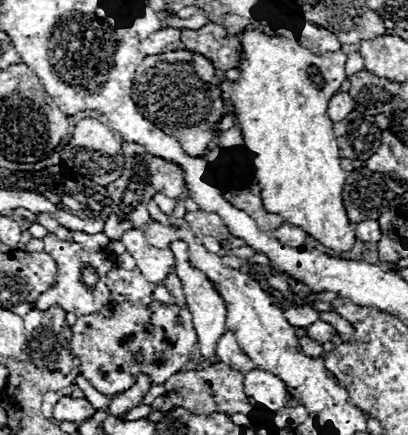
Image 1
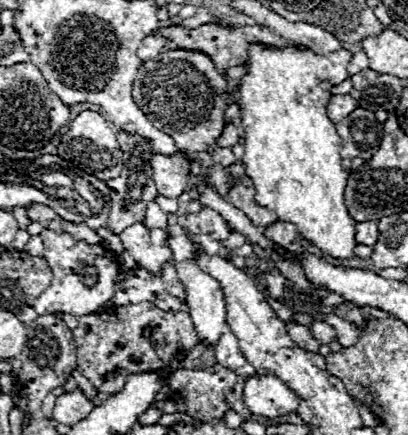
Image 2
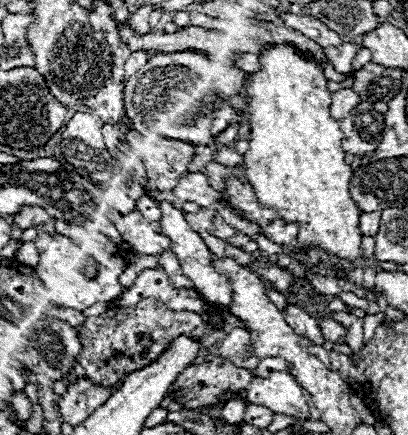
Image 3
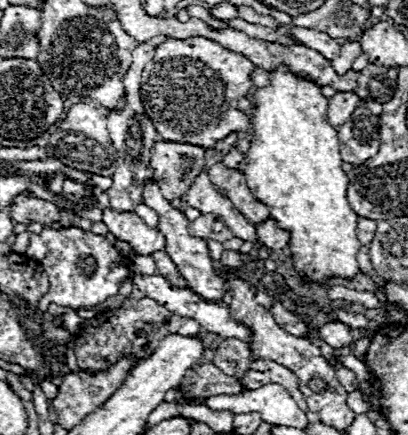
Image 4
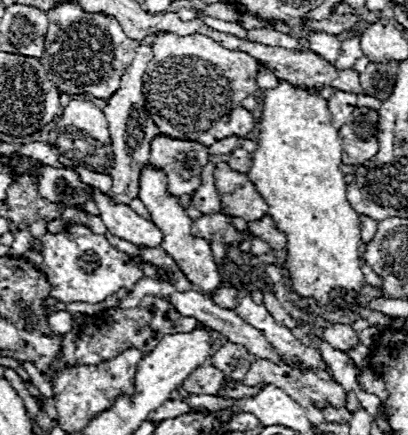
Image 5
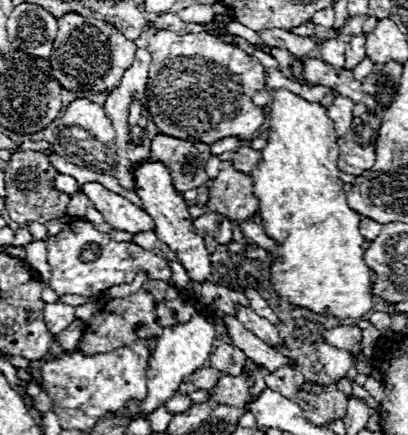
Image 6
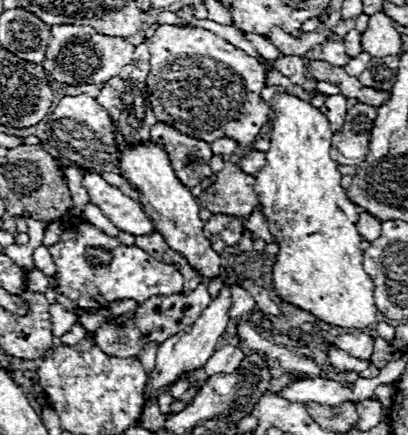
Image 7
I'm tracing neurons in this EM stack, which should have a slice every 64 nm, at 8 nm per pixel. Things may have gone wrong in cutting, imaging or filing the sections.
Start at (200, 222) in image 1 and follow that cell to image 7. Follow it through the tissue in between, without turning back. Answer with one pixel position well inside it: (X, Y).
(229, 230)

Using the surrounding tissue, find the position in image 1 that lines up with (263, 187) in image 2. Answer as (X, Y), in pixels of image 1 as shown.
(266, 192)

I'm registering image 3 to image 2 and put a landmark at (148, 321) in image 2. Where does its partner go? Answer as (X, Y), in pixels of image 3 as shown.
(152, 320)

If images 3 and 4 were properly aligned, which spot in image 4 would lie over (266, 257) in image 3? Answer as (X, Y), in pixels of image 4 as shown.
(261, 261)

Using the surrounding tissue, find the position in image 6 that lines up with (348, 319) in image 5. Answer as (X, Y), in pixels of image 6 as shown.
(347, 318)

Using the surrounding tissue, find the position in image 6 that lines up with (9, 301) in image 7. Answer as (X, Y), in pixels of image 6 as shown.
(5, 299)

